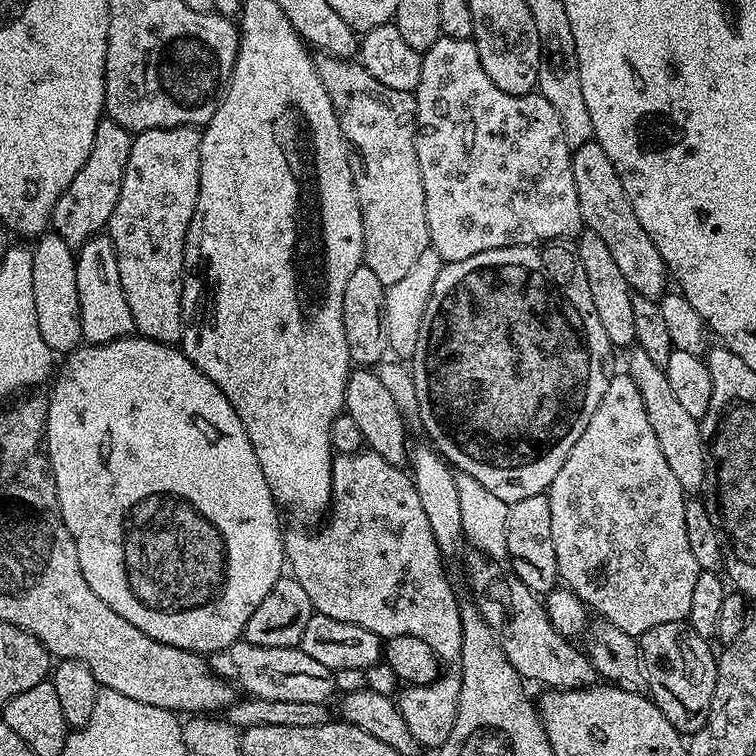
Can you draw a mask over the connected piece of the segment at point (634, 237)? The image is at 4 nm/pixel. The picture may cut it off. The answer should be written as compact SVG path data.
M590 139L584 145L572 149L572 169L583 227L598 234L598 238L606 242L622 278L626 278L635 295L659 301L670 288L668 267L666 262L662 262L662 254L658 254L658 246L650 242L650 234L642 230L642 222L638 222L626 190L622 190L622 182L614 170L614 162L610 162L606 150L602 150L595 139Z

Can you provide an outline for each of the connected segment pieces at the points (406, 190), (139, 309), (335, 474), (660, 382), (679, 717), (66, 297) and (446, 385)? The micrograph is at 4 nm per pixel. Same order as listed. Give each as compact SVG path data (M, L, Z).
M321 55L316 60L316 69L322 78L322 86L326 86L330 94L330 102L336 111L344 139L354 153L352 177L362 210L363 267L374 270L376 277L385 286L399 282L422 255L422 250L430 246L426 222L426 194L422 190L422 174L418 170L416 153L416 97L411 92L390 90L390 86L382 86L382 82L374 78L374 74L367 72L352 58L340 60L337 56Z
M178 126L177 128L155 128L154 130L146 130L145 132L135 133L132 137L132 149L130 150L130 162L126 162L126 174L122 178L122 194L118 194L118 206L114 206L114 214L108 220L108 226L106 234L112 240L112 245L116 251L116 257L118 258L118 278L122 278L122 290L126 290L126 302L130 302L130 314L134 318L134 329L139 335L145 336L147 340L157 340L163 344L170 344L173 346L181 343L184 330L186 327L186 312L184 316L184 308L180 305L180 299L184 296L184 268L186 272L186 261L184 258L184 243L186 242L186 234L188 233L188 227L190 222L194 218L194 210L196 209L196 203L198 202L198 190L200 189L200 134L201 129L193 126L187 128L186 126Z
M371 450L359 452L342 452L333 455L332 458L332 502L330 511L323 521L324 528L317 532L308 533L304 528L292 528L283 533L284 558L291 576L306 589L310 597L313 613L325 616L326 618L338 618L338 622L346 622L354 626L362 626L381 638L389 636L413 636L422 638L430 650L445 665L455 665L462 654L462 618L460 617L461 601L456 600L456 592L448 581L448 572L444 569L445 557L442 555L438 542L434 538L434 530L430 530L430 521L426 518L426 510L422 510L422 502L418 499L418 490L414 486L411 475L401 465L386 462L382 454Z
M636 346L627 353L627 356L626 374L634 378L634 386L638 386L638 394L642 394L642 406L646 406L646 418L650 418L654 438L658 438L658 446L662 449L662 455L666 458L670 471L678 474L678 482L682 482L685 493L699 493L703 489L706 474L700 422L680 405L677 396L671 390L670 381L666 379L663 367L651 361L646 355L646 350Z
M662 622L654 630L638 637L640 657L644 663L644 673L648 683L647 695L652 703L662 710L662 714L681 734L691 734L702 730L710 714L710 702L716 689L716 662L707 639L699 636L692 625L678 622Z
M55 230L45 231L31 245L31 250L34 310L38 314L38 330L42 334L42 342L46 342L54 354L67 354L82 344L76 252Z
M564 242L515 244L509 248L474 254L462 262L445 263L444 269L438 274L438 282L434 282L434 290L426 302L422 326L418 330L418 346L410 358L410 371L420 407L418 423L428 431L429 438L433 440L429 441L456 472L470 474L470 478L482 482L482 486L486 486L490 494L502 498L502 502L508 505L522 502L522 498L547 493L554 482L554 474L562 470L566 454L570 454L574 442L582 438L582 430L586 430L590 414L594 414L598 402L602 402L602 394L606 394L610 375L608 355L613 355L614 349L606 338L606 330L602 330L598 310L594 310L594 298L590 298L586 270L582 270L582 262L576 257L575 247L568 245L567 248L566 245Z

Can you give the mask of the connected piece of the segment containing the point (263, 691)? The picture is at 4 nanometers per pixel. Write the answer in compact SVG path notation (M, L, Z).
M243 638L235 640L228 648L211 653L212 670L223 680L236 685L241 693L278 702L331 701L336 692L336 677L322 662L310 658L298 646L295 648L263 648L254 646Z

